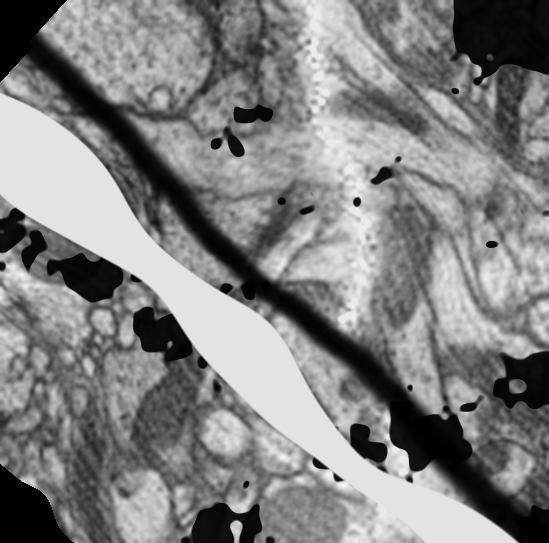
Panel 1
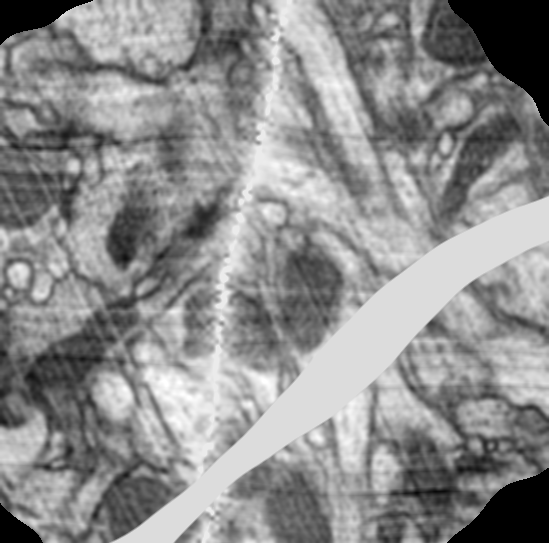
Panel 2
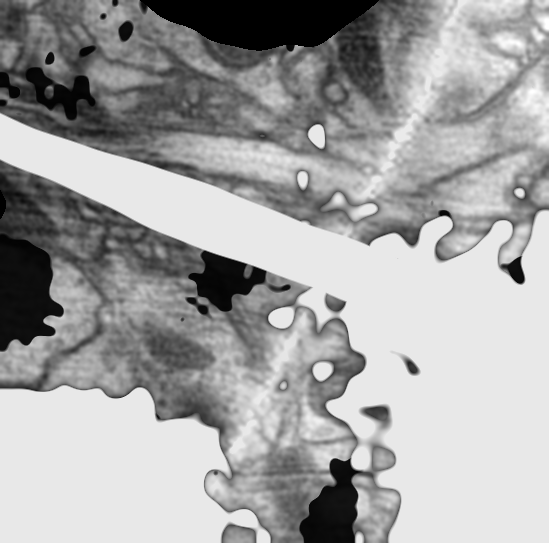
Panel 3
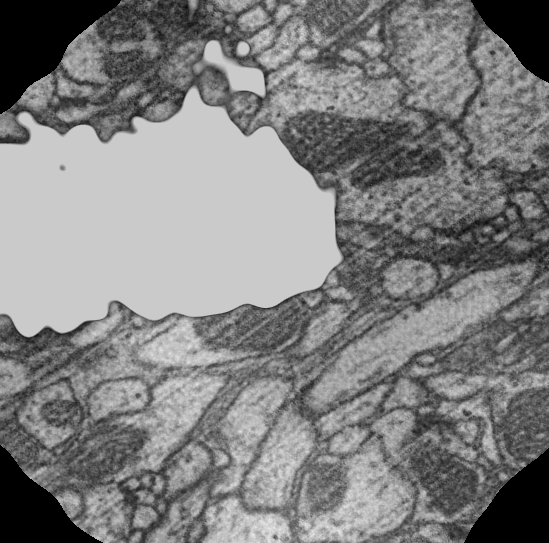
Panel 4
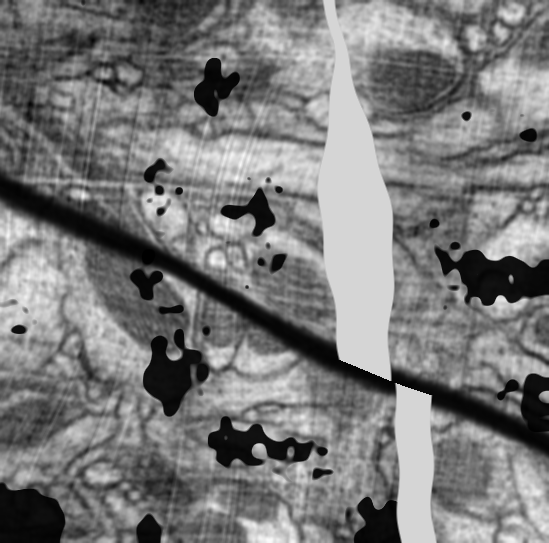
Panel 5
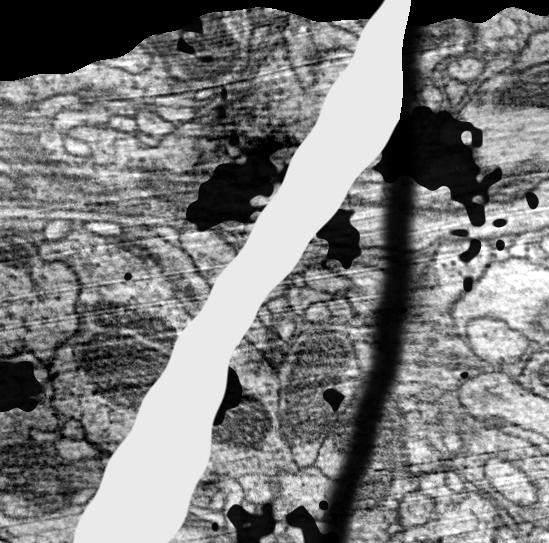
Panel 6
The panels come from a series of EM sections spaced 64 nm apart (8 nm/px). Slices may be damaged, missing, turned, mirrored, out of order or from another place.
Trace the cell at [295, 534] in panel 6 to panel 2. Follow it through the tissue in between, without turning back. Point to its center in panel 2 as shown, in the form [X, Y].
[110, 392]

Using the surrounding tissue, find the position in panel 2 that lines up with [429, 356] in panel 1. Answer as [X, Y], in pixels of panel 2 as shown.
[365, 423]

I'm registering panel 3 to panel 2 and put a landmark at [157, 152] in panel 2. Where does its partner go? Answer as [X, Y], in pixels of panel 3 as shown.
[167, 364]

